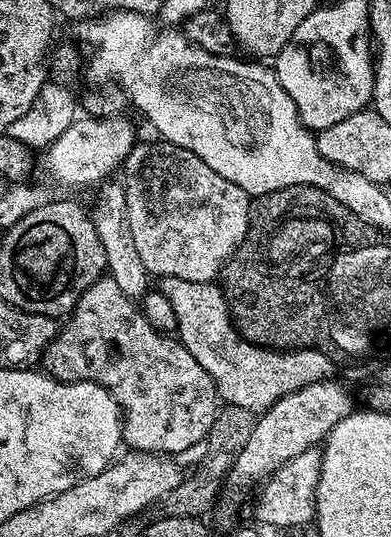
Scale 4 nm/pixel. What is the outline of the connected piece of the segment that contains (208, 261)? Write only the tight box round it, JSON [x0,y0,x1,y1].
[125,140,251,282]

